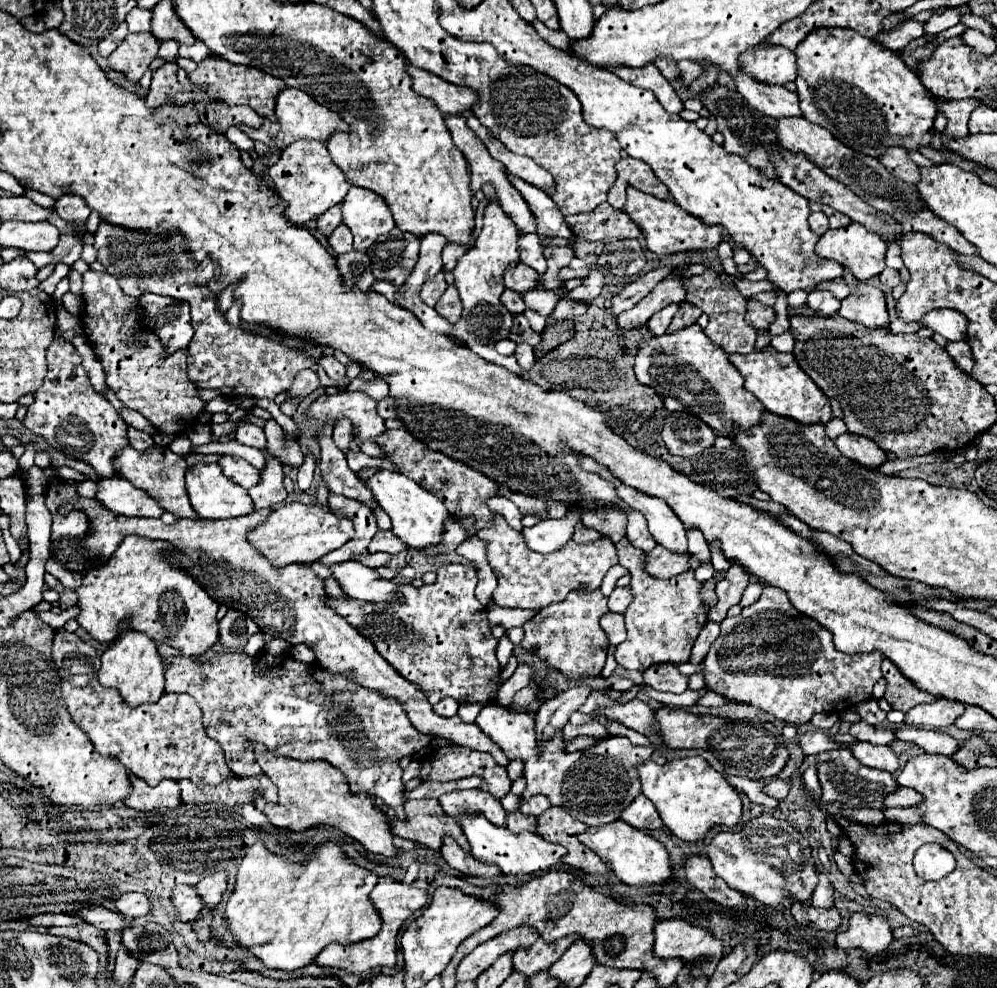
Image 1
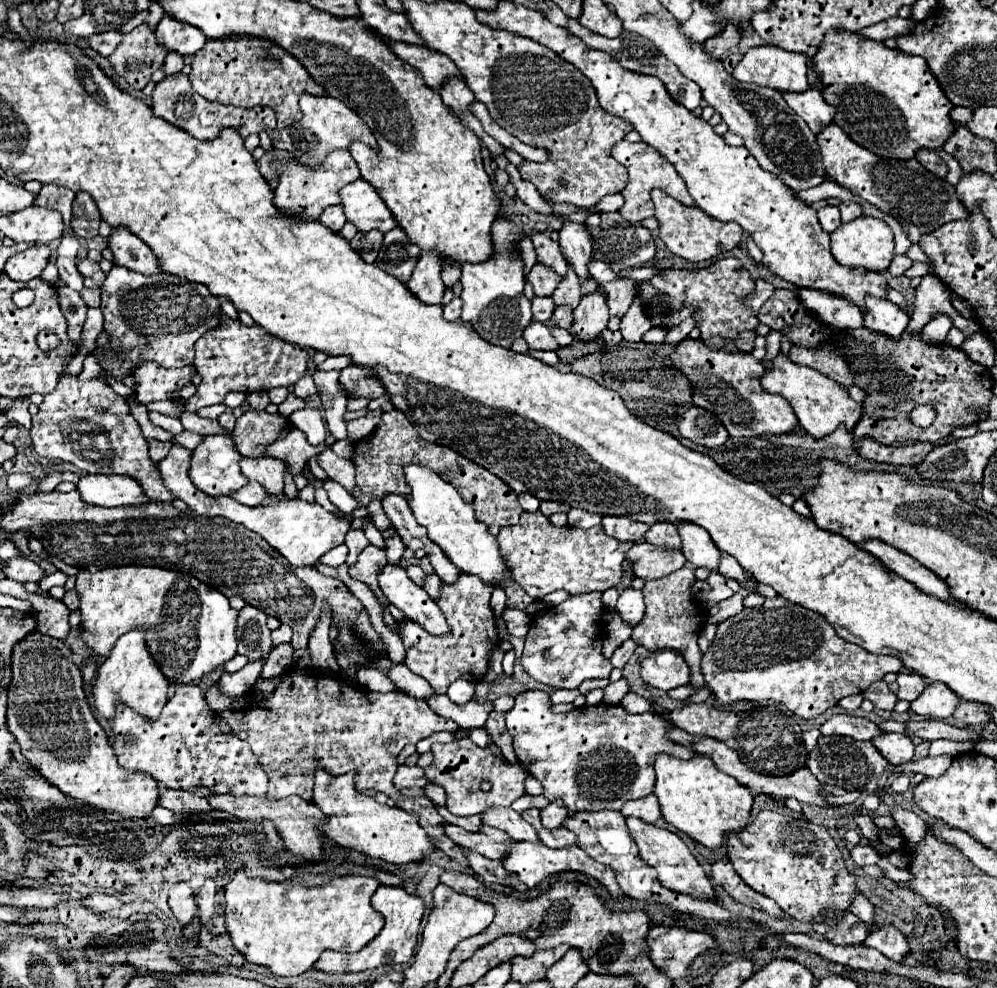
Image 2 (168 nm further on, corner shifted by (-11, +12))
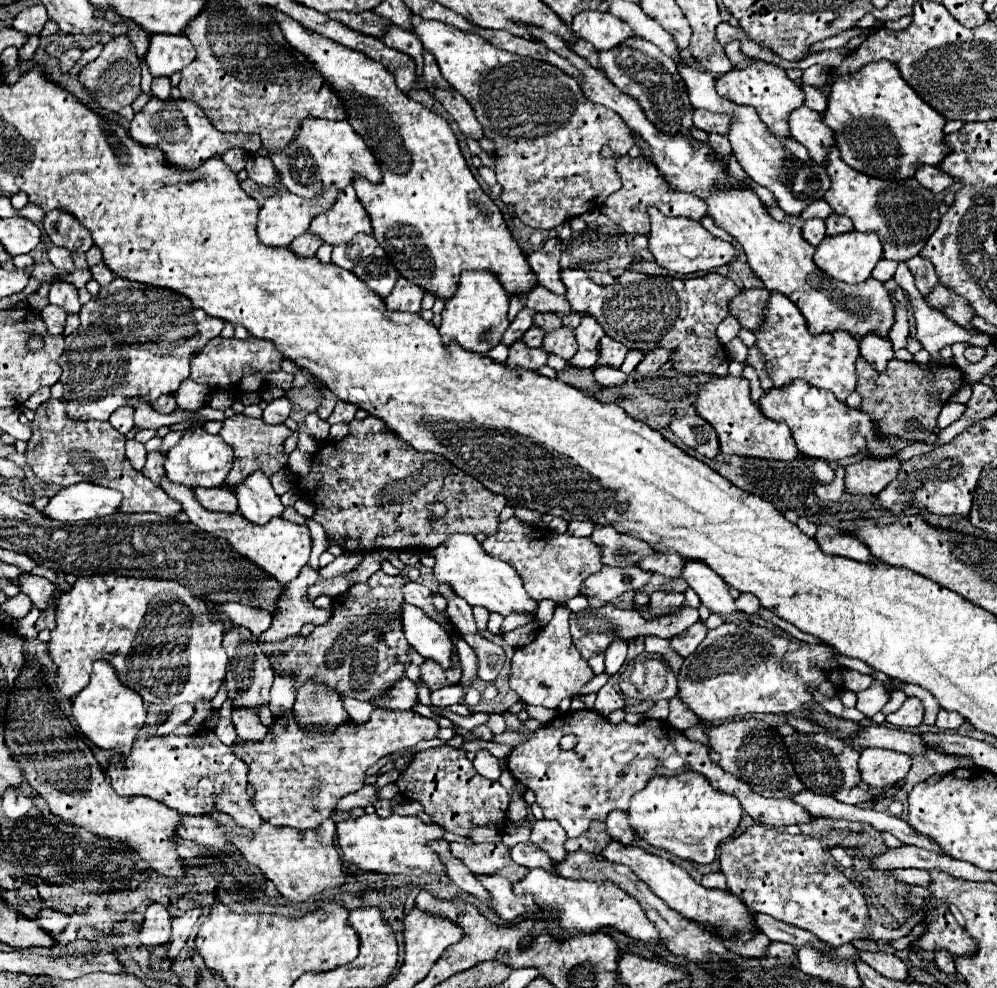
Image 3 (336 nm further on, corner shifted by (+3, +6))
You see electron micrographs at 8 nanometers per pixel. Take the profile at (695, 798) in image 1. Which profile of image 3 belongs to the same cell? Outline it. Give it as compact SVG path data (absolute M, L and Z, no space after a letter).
M681 772L677 776L657 776L647 788L631 798L627 810L629 824L655 848L665 848L677 858L709 864L715 860L715 850L739 826L743 808L735 796L717 792L699 772Z

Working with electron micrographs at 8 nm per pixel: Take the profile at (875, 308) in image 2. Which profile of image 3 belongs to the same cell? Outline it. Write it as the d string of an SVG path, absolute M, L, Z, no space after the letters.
M869 332L869 336L863 336L859 340L859 350L861 350L861 356L879 372L885 370L887 362L893 358L891 340L877 336L877 332Z

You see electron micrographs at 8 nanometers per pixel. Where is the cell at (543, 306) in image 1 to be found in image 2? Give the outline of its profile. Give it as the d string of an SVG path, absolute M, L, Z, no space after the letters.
M535 296L531 310L533 310L533 318L531 318L533 322L547 322L555 310L555 304L551 302L551 298Z

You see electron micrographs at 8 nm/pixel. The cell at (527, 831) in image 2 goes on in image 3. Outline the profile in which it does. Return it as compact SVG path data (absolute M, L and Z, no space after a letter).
M521 842L517 846L513 846L511 856L517 864L527 866L527 868L545 868L549 872L555 872L549 856L545 856L545 852L541 852L541 848L537 848L537 844L533 842Z

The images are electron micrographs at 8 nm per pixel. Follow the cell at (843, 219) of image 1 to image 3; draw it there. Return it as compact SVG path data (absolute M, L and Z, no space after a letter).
M831 214L829 218L825 218L825 224L827 224L827 236L837 236L853 230L853 222L841 214Z

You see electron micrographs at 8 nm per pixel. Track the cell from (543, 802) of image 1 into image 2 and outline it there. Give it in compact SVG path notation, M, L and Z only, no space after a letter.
M551 802L547 808L541 810L541 824L547 830L557 830L563 826L563 822L569 818L567 808L563 806L563 802Z

